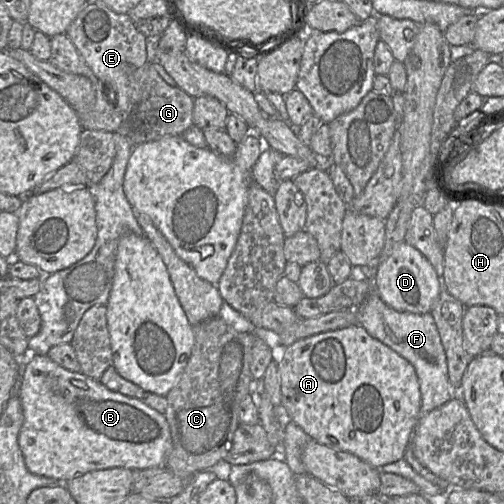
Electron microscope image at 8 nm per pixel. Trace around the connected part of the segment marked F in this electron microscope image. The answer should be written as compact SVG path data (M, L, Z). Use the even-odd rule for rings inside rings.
M374 291L355 309L355 312L357 324L414 367L421 393L420 417L444 405L457 395L457 389L449 381L446 354L430 313L416 314L396 311L384 303Z

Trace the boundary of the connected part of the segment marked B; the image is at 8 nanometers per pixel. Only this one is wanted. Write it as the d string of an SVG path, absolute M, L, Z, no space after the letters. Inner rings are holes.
M33 355L22 367L18 394L24 414L18 444L28 471L34 475L67 483L88 472L110 468L145 470L165 465L172 439L164 416L142 400L112 391L82 372L71 372L47 355Z

